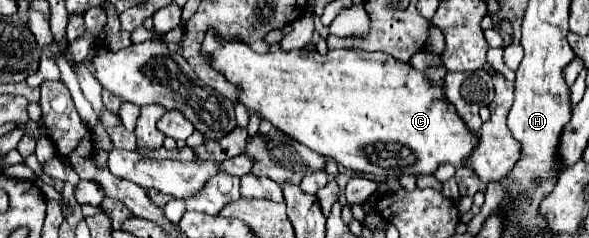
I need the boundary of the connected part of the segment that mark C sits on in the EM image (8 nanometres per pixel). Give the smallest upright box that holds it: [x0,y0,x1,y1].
[200,30,476,174]

